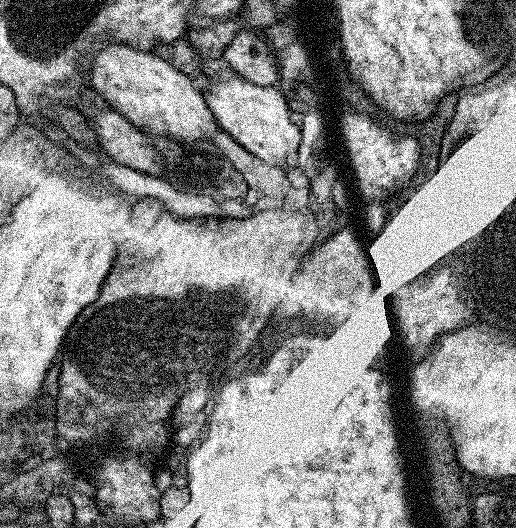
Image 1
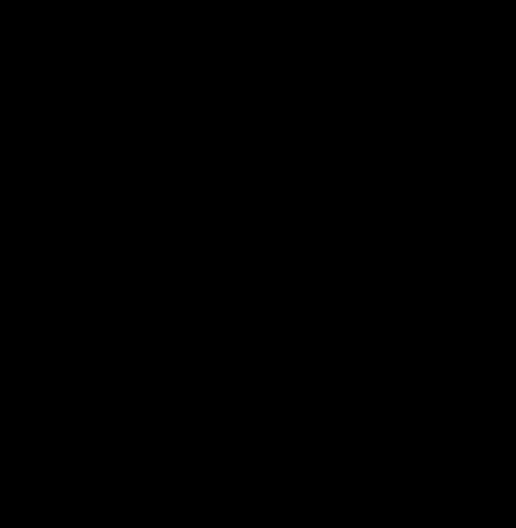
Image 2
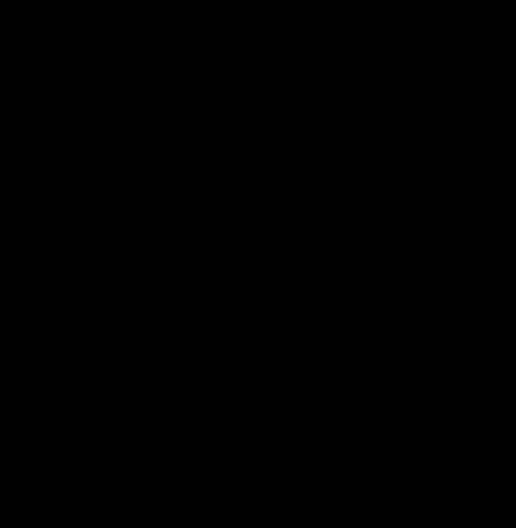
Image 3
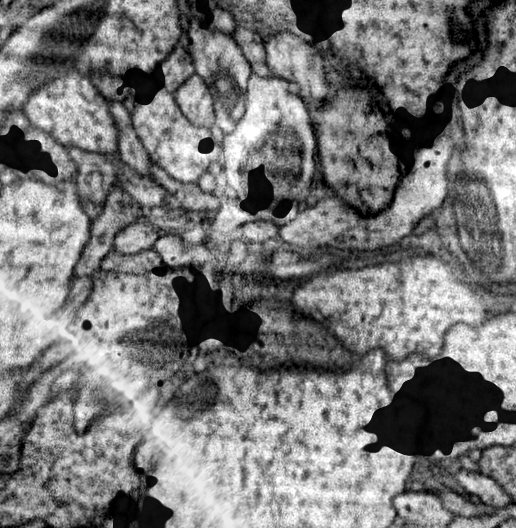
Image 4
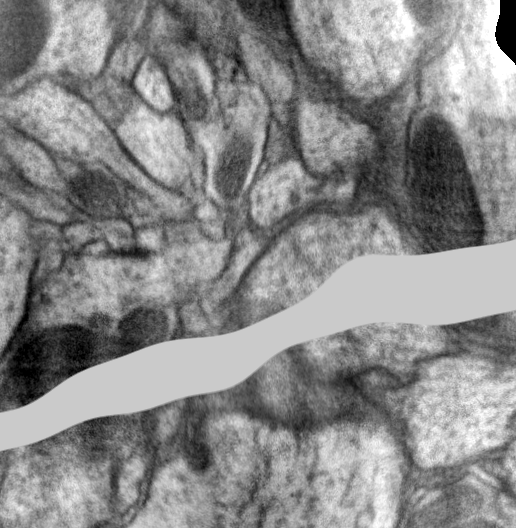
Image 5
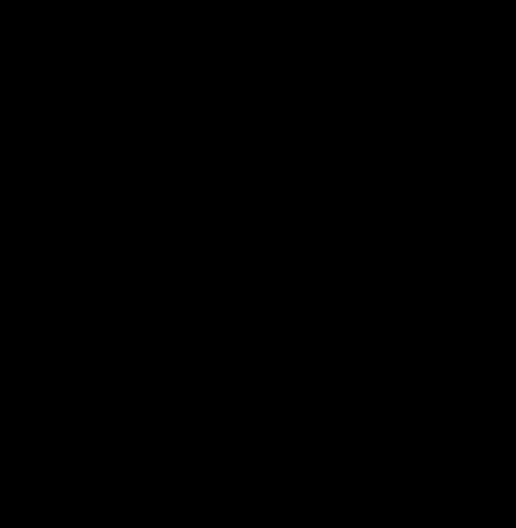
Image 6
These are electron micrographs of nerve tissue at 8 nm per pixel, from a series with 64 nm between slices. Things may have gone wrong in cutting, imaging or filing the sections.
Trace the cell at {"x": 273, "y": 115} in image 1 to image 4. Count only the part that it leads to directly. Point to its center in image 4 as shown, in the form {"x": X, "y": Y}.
{"x": 184, "y": 150}

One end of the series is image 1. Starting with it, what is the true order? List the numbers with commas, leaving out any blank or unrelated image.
1, 5, 4

